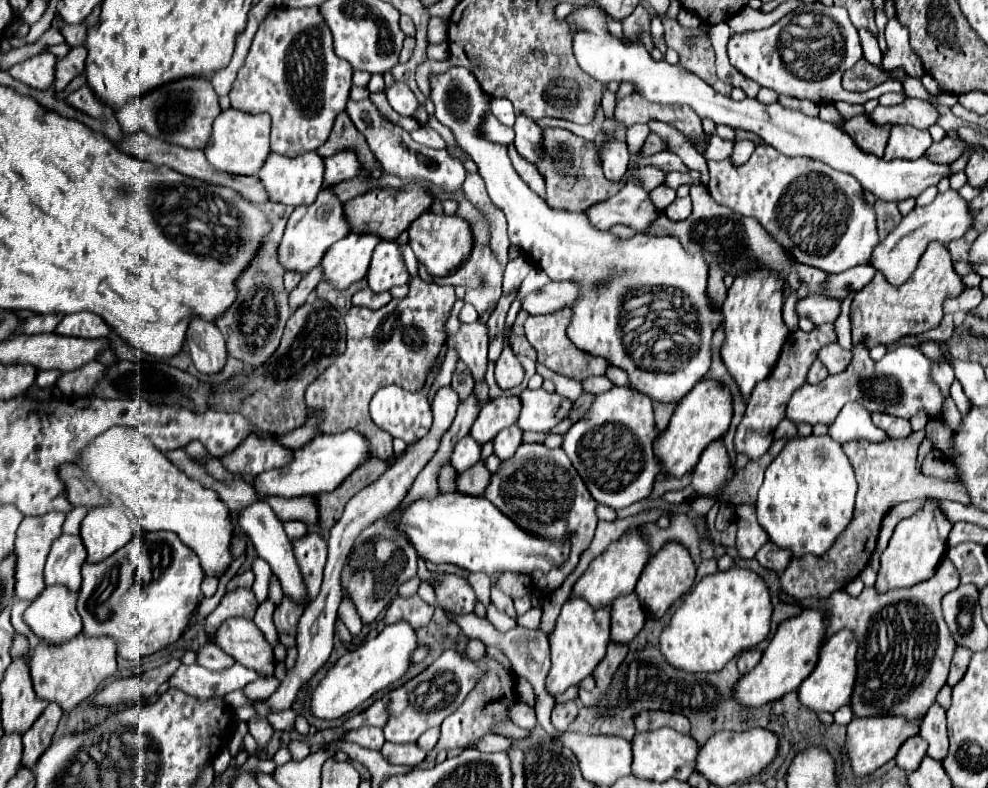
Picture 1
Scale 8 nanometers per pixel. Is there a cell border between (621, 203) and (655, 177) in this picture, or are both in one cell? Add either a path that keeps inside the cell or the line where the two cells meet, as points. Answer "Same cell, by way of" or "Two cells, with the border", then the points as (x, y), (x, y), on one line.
Two cells, with the border (626, 182), (630, 177), (637, 177), (637, 179), (639, 179), (639, 181), (641, 182), (641, 187), (647, 193), (650, 193)

